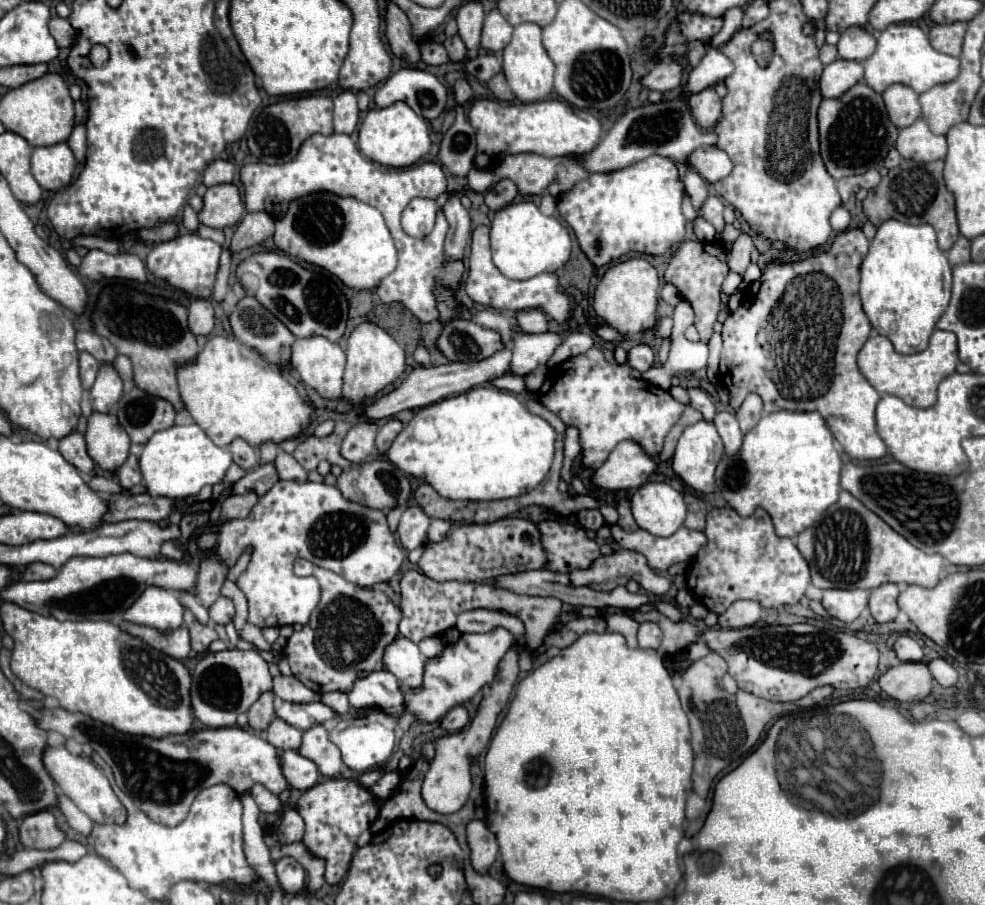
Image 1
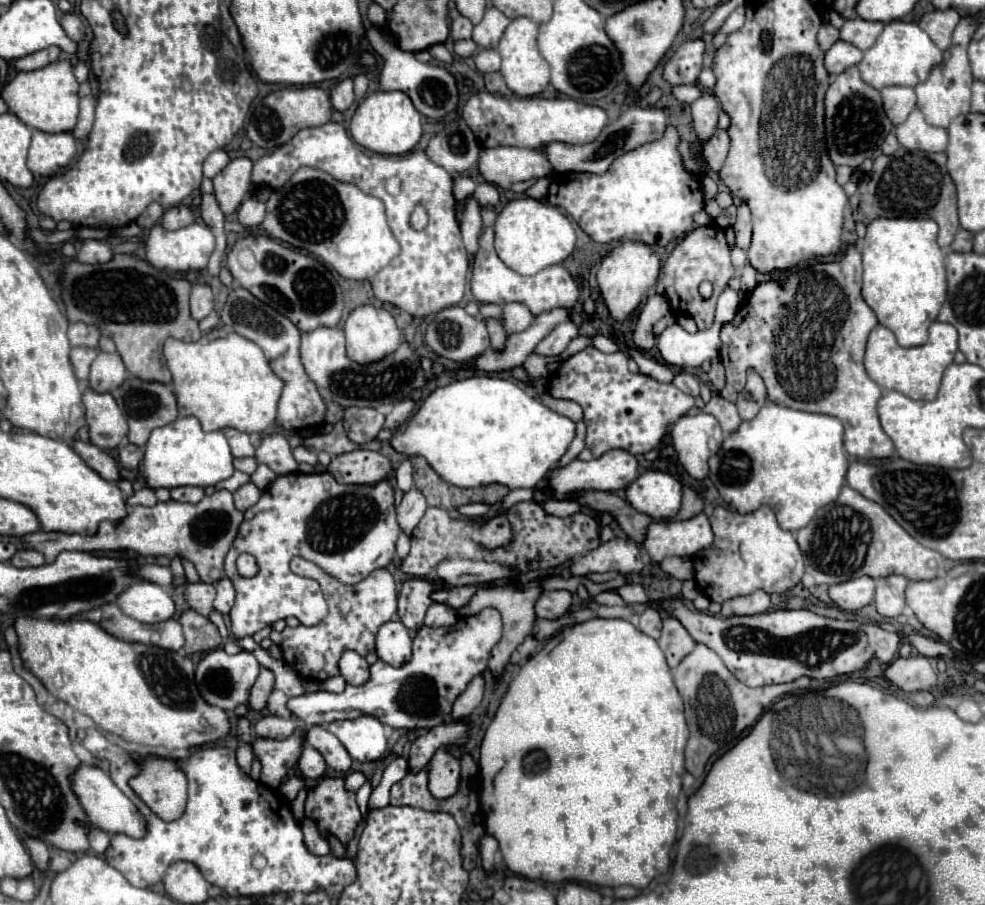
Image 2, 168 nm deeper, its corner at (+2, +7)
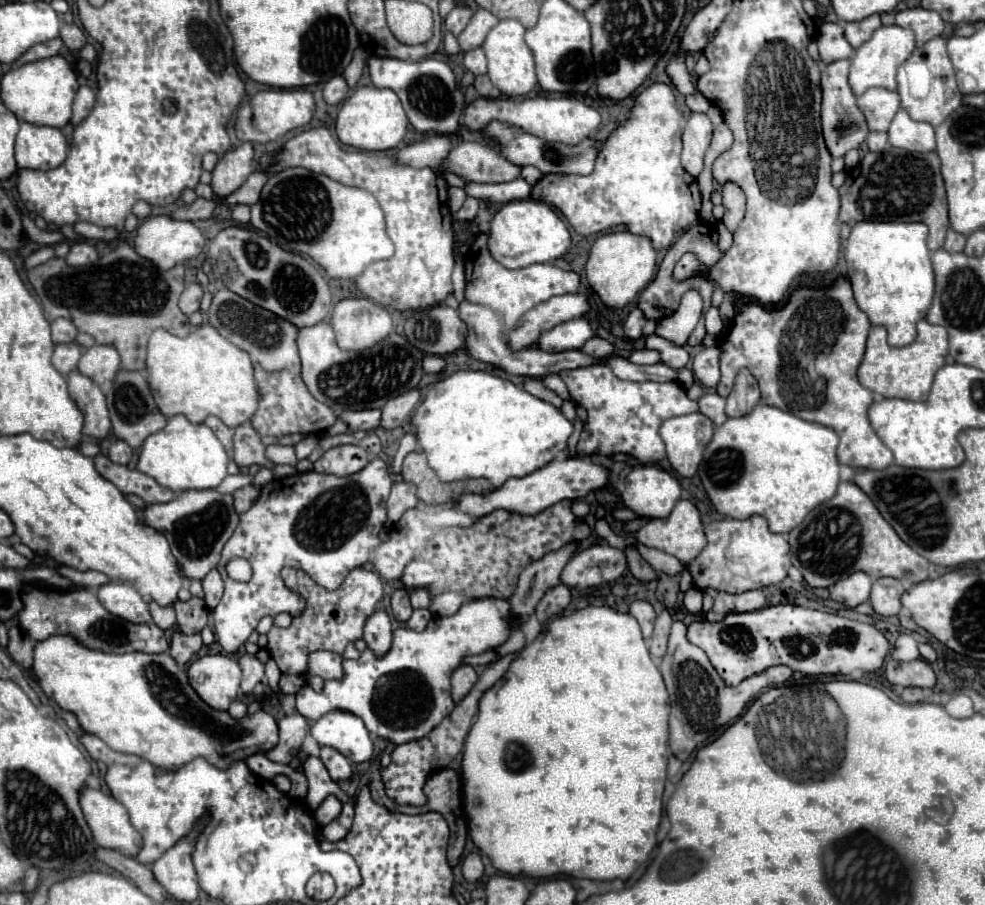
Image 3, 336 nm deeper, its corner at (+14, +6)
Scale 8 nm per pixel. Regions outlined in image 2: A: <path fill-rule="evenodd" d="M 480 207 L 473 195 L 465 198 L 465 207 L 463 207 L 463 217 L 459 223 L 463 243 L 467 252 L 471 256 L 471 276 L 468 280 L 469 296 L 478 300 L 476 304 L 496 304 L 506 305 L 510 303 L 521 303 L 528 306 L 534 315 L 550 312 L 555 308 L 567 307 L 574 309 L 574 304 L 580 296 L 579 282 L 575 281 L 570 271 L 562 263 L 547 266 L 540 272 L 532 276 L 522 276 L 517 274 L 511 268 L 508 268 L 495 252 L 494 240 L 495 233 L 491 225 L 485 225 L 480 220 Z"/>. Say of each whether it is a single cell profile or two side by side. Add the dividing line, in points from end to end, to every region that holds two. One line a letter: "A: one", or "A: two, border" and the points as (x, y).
A: two, border (484, 224), (478, 238), (477, 250), (472, 256)

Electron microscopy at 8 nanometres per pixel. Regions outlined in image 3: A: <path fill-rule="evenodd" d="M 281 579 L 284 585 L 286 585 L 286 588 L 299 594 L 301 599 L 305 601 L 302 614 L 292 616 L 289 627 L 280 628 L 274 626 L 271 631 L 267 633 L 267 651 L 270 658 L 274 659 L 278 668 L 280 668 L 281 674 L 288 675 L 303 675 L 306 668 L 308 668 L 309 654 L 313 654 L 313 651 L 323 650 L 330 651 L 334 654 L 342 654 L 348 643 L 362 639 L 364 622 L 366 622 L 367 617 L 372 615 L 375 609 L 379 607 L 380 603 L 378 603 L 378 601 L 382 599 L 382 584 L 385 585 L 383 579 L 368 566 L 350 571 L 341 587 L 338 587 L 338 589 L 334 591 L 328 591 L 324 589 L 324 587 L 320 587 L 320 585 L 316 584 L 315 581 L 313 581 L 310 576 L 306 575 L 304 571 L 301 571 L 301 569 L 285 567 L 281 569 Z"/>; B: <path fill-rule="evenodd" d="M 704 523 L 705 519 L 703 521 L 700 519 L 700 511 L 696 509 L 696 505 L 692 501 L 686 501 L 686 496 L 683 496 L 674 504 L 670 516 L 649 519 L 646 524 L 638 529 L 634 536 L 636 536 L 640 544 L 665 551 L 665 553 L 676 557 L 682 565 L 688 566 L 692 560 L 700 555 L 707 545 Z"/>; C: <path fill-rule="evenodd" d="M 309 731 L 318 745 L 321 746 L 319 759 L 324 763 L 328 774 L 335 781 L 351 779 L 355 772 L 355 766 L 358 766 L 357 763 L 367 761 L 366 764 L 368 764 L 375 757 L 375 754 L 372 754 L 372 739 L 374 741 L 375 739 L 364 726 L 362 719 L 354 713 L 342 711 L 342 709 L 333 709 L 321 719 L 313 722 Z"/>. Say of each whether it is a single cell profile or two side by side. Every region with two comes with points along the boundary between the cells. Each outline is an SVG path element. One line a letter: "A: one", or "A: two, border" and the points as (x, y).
A: one
B: one
C: two, border (321, 746), (332, 746), (355, 765)

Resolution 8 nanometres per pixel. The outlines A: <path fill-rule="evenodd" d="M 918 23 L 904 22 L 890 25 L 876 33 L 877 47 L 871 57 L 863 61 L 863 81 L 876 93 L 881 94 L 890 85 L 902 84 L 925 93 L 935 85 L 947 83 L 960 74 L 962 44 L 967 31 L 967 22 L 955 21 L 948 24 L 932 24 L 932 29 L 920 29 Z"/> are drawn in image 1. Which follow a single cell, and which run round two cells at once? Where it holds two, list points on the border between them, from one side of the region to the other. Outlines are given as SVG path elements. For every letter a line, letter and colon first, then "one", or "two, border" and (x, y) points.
A: two, border (927, 31), (926, 35), (929, 42), (937, 50), (958, 58)

